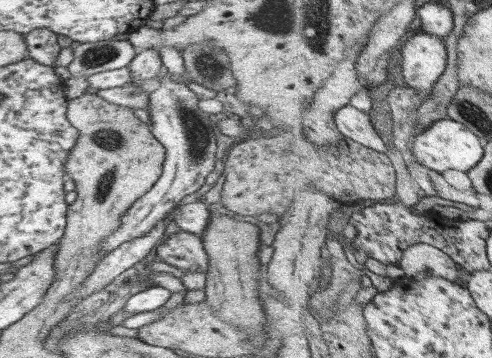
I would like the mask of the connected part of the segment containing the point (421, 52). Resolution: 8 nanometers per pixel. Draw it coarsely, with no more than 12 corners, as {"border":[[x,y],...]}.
{"border":[[417,27],[402,48],[404,81],[431,91],[447,67],[443,38]]}

